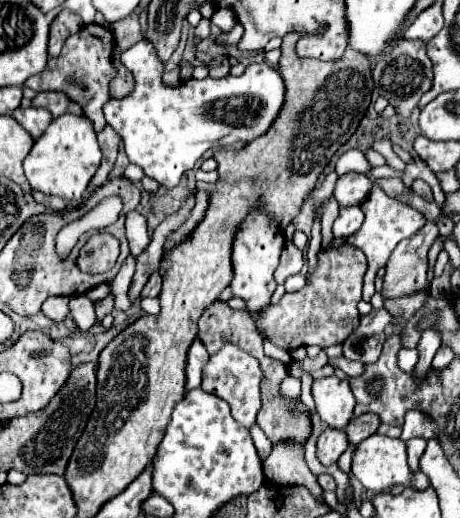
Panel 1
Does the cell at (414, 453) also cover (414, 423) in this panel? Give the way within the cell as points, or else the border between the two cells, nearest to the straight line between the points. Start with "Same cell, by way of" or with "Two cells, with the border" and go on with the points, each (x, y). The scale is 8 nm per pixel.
Two cells, with the border (406, 442), (414, 438), (423, 438), (426, 439), (428, 442)

